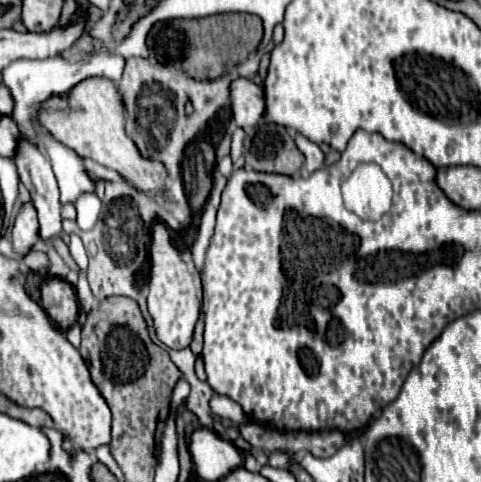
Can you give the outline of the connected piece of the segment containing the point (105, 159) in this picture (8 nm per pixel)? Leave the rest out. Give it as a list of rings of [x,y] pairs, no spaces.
[[[89,77],[77,83],[67,95],[51,95],[47,101],[39,103],[35,109],[35,119],[39,125],[59,143],[73,149],[83,159],[91,159],[99,165],[105,165],[135,187],[143,191],[161,191],[165,181],[165,167],[157,161],[143,159],[135,143],[125,133],[125,113],[123,103],[109,79]]]

